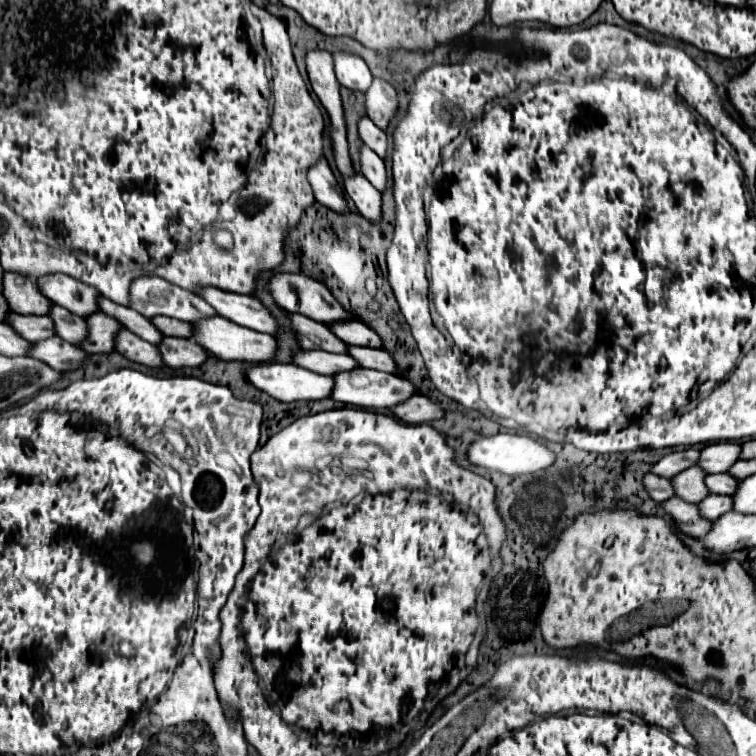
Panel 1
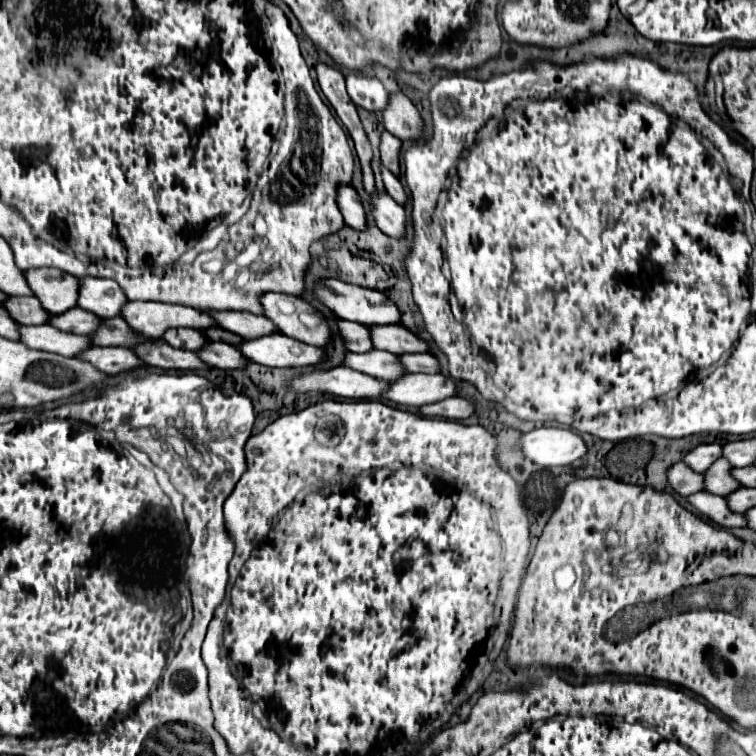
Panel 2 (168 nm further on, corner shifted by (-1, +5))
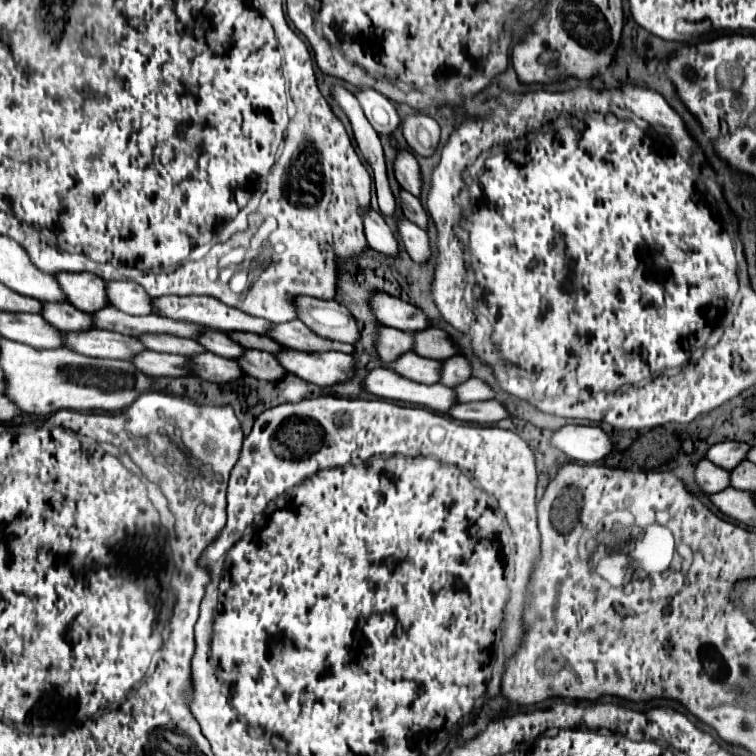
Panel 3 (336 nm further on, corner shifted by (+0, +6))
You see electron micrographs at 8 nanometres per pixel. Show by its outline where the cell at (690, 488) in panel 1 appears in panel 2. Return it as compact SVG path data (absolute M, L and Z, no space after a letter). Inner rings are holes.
M718 459L706 473L706 491L714 495L730 495L742 485L732 477L732 465L728 459Z

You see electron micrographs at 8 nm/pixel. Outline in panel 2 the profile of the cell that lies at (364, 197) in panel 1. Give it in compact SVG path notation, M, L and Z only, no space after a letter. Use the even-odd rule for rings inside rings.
M372 195L376 225L390 237L402 239L406 233L406 213L390 195Z

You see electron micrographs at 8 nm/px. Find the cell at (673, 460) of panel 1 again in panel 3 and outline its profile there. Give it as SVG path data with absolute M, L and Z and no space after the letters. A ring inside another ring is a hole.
M719 442L719 444L713 444L707 450L705 458L709 462L713 462L715 466L731 470L731 468L735 468L745 458L747 450L749 450L749 444L741 444L741 442Z

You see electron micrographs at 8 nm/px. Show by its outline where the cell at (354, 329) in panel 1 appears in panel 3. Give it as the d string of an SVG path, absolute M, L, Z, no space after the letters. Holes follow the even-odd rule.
M431 326L425 330L417 330L417 332L411 332L411 336L413 336L413 352L423 358L445 360L457 354L457 348L449 340L449 336L439 328Z

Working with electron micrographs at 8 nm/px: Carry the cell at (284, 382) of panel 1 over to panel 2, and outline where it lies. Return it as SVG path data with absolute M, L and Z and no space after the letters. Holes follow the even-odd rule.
M350 367L314 371L290 381L290 389L294 391L322 391L348 399L380 399L380 395L384 395L388 387L388 381L370 377Z

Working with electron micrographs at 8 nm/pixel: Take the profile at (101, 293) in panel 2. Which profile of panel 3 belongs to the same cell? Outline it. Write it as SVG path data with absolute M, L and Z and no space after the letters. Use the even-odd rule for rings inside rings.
M107 282L105 290L107 290L109 304L125 314L143 316L153 312L151 298L135 282Z

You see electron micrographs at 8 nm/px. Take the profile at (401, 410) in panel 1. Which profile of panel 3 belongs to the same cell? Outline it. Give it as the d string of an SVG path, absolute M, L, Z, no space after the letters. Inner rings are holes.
M483 400L483 402L467 402L467 404L455 404L447 412L451 418L461 422L479 422L479 424L491 424L499 422L509 416L509 412L497 402L497 400Z

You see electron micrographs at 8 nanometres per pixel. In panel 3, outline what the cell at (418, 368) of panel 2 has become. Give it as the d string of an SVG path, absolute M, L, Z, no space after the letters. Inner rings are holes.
M451 356L447 360L439 360L441 364L441 384L445 386L455 386L461 380L465 382L471 376L471 366L467 362L467 358L463 356Z

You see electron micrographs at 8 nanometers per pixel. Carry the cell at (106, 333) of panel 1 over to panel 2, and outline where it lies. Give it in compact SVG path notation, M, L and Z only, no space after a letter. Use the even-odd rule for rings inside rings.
M130 301L124 305L122 315L134 331L142 331L142 335L148 335L152 339L160 339L164 331L172 327L190 327L202 331L208 327L218 327L216 319L210 313L170 303Z

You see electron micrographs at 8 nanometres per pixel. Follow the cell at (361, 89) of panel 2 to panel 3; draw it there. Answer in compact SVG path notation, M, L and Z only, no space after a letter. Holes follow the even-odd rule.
M363 88L355 94L367 120L379 134L391 134L399 126L399 114L389 98L373 88Z

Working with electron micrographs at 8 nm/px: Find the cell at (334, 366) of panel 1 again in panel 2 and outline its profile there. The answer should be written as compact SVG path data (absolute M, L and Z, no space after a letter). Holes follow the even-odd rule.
M372 349L368 353L346 353L344 365L352 367L356 371L362 371L366 375L384 379L384 381L386 379L396 381L406 373L404 365L400 361L400 355L394 355L388 351L378 351L378 349Z

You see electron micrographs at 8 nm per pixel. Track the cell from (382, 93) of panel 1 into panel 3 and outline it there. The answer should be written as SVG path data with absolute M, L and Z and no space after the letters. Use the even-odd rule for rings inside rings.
M421 112L409 114L405 116L405 120L401 120L401 130L407 144L417 154L431 156L435 152L441 130L439 130L439 124L431 116L421 114Z

